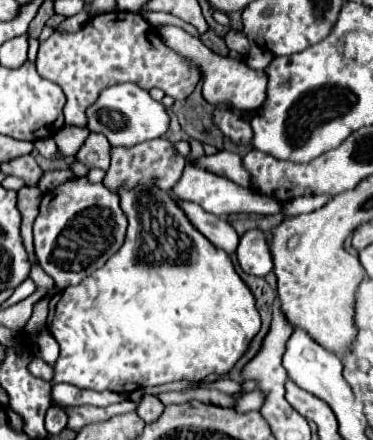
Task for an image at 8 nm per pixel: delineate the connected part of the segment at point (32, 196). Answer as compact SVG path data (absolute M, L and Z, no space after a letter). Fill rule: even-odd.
M23 186L19 190L19 212L21 212L21 236L23 236L23 244L25 250L29 252L29 260L35 262L35 254L33 254L33 220L37 218L39 212L39 204L41 204L41 192L33 186Z

